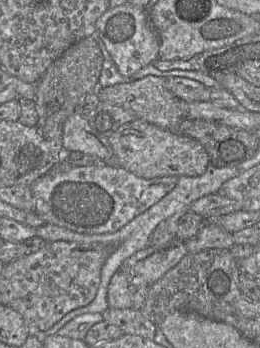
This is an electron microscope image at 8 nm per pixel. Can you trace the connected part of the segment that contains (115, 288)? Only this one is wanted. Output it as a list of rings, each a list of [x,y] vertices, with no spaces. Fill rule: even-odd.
[[[119,268],[112,276],[108,286],[108,306],[116,309],[141,310],[150,285],[133,285]]]

